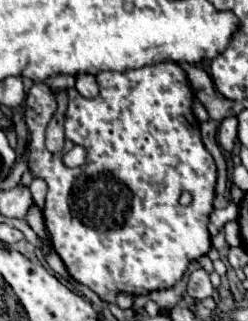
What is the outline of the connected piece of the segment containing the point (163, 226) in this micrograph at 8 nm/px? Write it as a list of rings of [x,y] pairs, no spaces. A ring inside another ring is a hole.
[[[164,61],[160,65],[148,65],[148,69],[128,69],[128,73],[112,73],[112,71],[104,71],[98,73],[98,85],[100,85],[100,95],[96,99],[86,99],[80,97],[80,93],[76,93],[76,89],[68,91],[68,109],[66,109],[66,145],[60,153],[50,153],[44,147],[44,131],[48,121],[52,119],[52,115],[56,113],[56,101],[54,101],[54,93],[44,85],[44,83],[34,83],[34,87],[28,93],[26,99],[26,125],[30,129],[30,171],[34,177],[42,177],[48,183],[48,193],[46,193],[46,205],[44,205],[44,223],[46,223],[46,231],[50,235],[50,243],[54,247],[54,251],[60,255],[60,259],[64,261],[68,273],[72,279],[76,279],[78,283],[90,287],[102,301],[106,303],[116,303],[116,295],[118,293],[128,293],[128,295],[146,295],[150,291],[158,291],[158,289],[168,289],[172,287],[188,269],[188,265],[196,259],[200,259],[202,255],[206,255],[212,247],[210,243],[210,233],[206,229],[208,225],[208,215],[212,213],[212,201],[214,201],[214,189],[216,189],[216,165],[212,155],[206,151],[206,147],[202,145],[200,139],[200,123],[196,121],[194,113],[192,113],[192,89],[188,85],[186,73],[180,69],[180,65]],[[74,145],[82,145],[86,147],[88,155],[86,155],[86,163],[82,167],[76,169],[68,169],[62,163],[62,157],[74,147]],[[182,191],[188,191],[192,195],[192,203],[188,207],[182,207],[178,203],[178,197]]]

